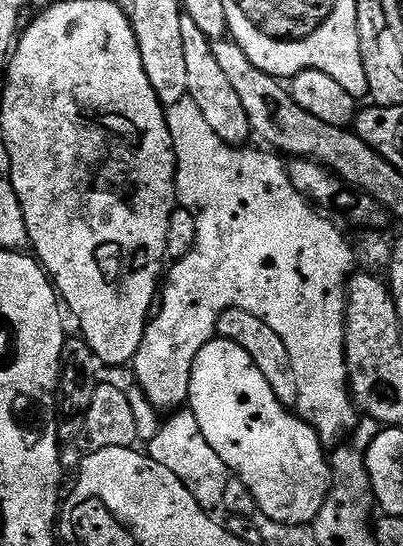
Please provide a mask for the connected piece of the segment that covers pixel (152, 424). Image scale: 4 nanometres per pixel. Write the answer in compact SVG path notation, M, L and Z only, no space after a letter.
M132 388L127 391L132 414L135 417L137 436L141 443L150 442L148 457L168 468L174 478L179 478L192 492L194 499L200 503L202 509L207 512L217 511L224 500L224 484L228 477L228 471L220 456L212 452L208 440L204 440L204 432L200 432L200 424L196 424L196 416L189 408L179 409L171 413L170 418L160 427L160 418L157 410L144 396L141 390Z

